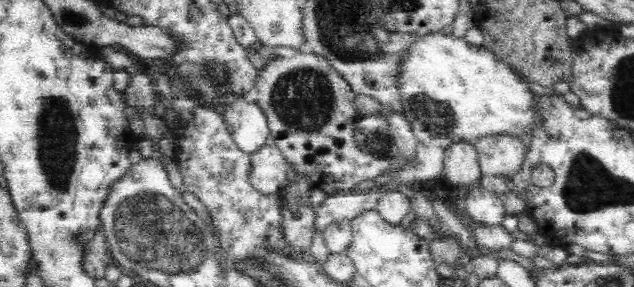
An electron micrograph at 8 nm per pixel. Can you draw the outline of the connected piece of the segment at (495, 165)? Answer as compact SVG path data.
M503 131L503 133L483 133L481 137L476 138L474 146L478 156L481 176L499 176L505 170L509 171L509 173L519 170L526 149L521 140L521 135L509 133L508 131Z

